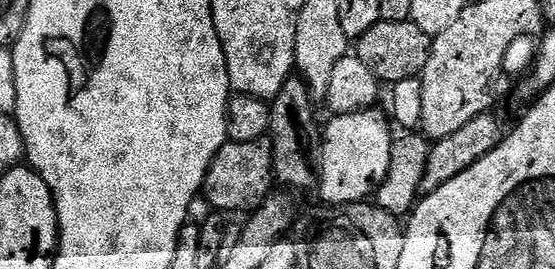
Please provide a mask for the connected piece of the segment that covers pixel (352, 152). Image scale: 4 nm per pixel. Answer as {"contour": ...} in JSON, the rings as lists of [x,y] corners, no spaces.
{"contour":[[[376,107],[365,108],[361,112],[352,112],[346,116],[333,116],[330,119],[329,125],[324,125],[321,134],[321,163],[319,165],[319,189],[321,188],[321,196],[326,205],[336,206],[338,204],[359,204],[368,201],[370,197],[374,195],[375,189],[378,184],[383,182],[383,178],[387,178],[387,170],[391,167],[391,146],[393,145],[395,136],[394,133],[389,133],[389,128],[391,129],[390,121],[381,112],[377,112]]]}

